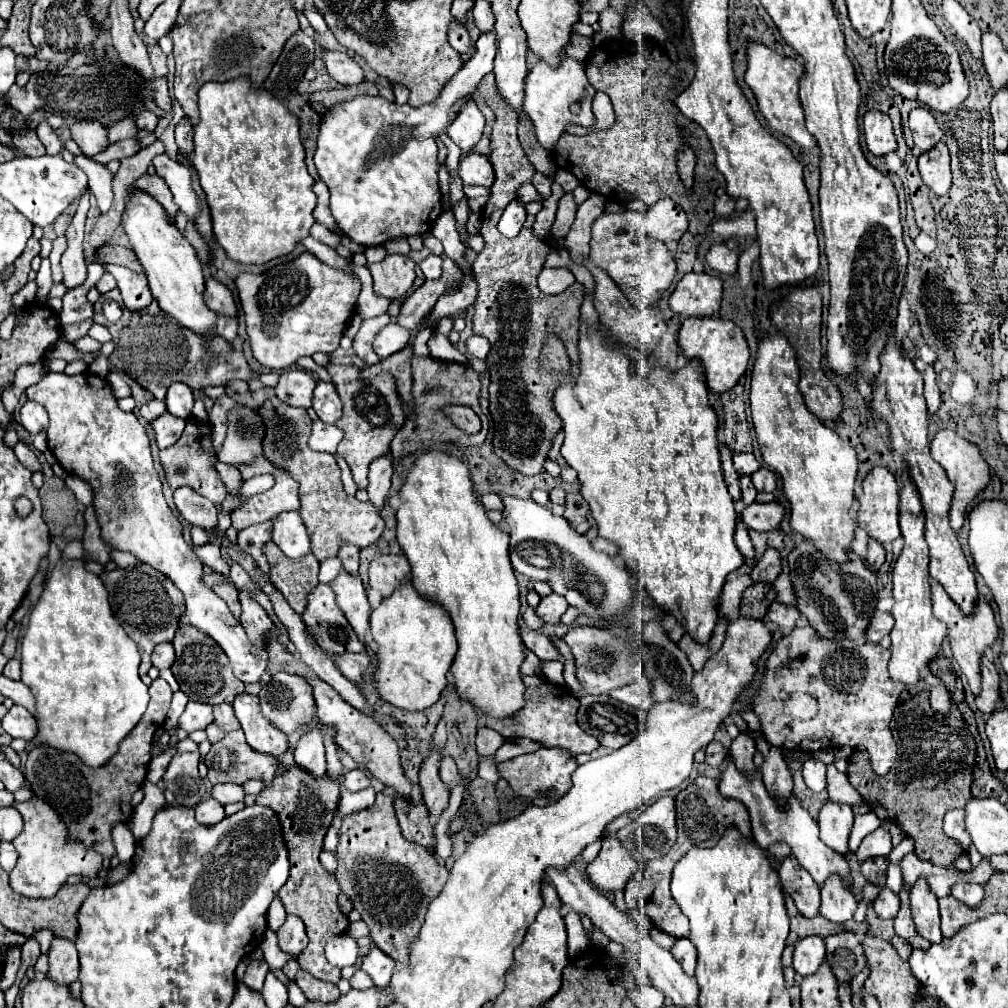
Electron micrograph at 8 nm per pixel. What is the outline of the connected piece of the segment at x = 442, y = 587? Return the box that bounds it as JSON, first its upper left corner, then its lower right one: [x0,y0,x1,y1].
[398,452,526,718]

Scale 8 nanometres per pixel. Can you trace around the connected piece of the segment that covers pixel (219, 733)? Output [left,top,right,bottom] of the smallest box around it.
[206,704,240,744]

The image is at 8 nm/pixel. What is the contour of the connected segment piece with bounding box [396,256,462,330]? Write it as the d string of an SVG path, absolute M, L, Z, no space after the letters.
M444 256L444 274L436 280L426 280L420 288L416 288L400 306L400 314L398 314L398 324L414 330L420 320L424 318L424 314L434 308L436 300L446 294L450 288L456 286L456 282L460 284L462 274L456 272L456 264Z

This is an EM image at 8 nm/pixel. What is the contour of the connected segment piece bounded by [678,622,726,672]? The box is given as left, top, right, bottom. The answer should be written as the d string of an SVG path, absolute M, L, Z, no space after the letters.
M718 622L716 628L714 628L714 634L712 634L712 638L710 638L708 644L698 644L698 642L690 640L688 634L682 636L682 640L678 642L678 646L684 648L684 652L686 652L688 660L690 660L690 664L692 664L694 672L702 670L704 662L706 662L714 652L718 652L718 648L722 646L724 634L726 634L726 624L724 624L724 622Z

